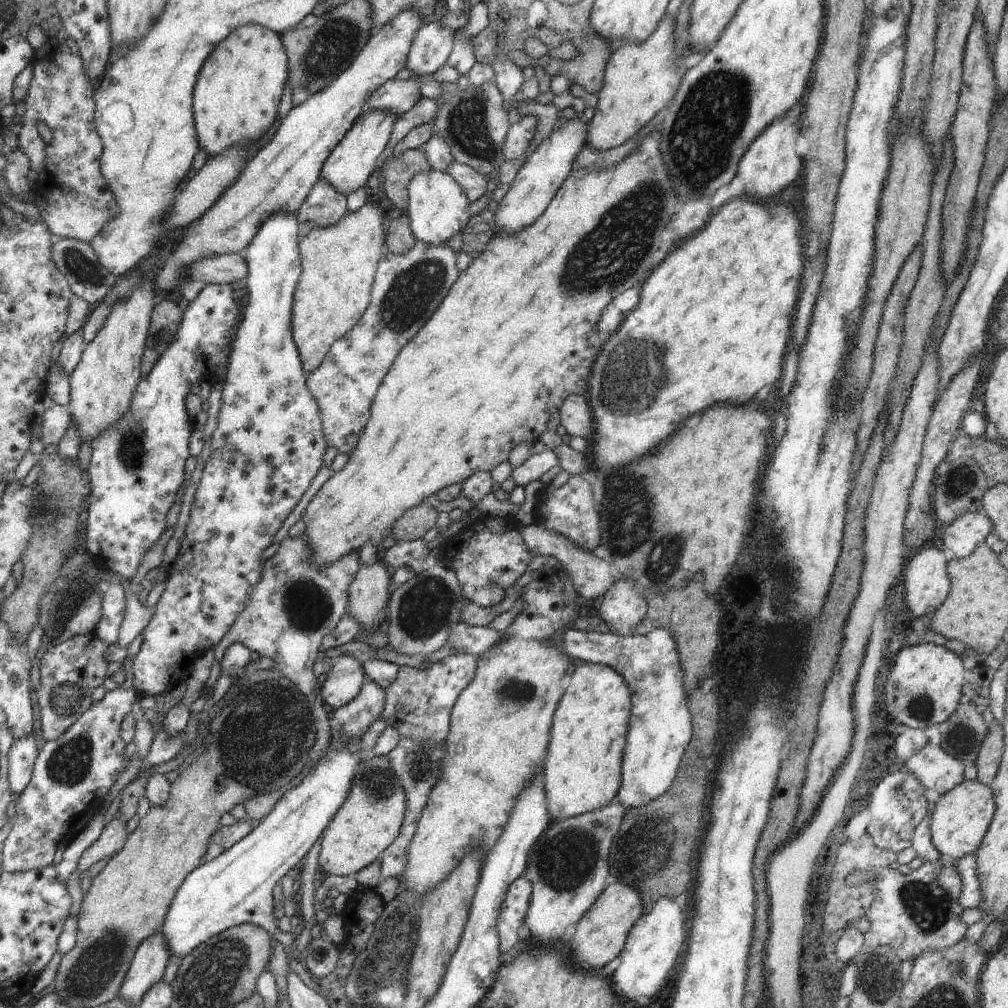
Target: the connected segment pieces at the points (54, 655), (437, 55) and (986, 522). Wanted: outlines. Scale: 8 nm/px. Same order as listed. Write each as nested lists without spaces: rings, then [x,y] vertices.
[[[92,633],[78,635],[48,648],[40,660],[40,686],[37,688],[40,706],[41,733],[45,741],[60,738],[93,703],[94,688],[102,685],[106,676],[104,652],[108,643]]]
[[[437,16],[424,22],[414,35],[406,68],[418,77],[432,75],[442,68],[453,49],[453,34],[441,27]]]
[[[969,512],[942,526],[944,534],[939,534],[945,548],[954,552],[956,559],[963,559],[981,543],[988,534],[994,532],[992,521],[984,512]]]

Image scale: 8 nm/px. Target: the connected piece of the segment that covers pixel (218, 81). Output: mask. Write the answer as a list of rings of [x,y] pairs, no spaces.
[[[242,25],[210,54],[193,90],[193,115],[199,148],[209,157],[260,140],[279,121],[278,104],[288,78],[280,34],[260,25]]]

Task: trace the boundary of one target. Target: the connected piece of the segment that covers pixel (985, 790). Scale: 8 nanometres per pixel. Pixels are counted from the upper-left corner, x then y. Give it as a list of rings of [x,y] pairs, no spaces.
[[[964,780],[935,804],[930,820],[931,841],[945,858],[955,860],[973,854],[981,845],[995,813],[993,792],[989,786],[978,781]]]

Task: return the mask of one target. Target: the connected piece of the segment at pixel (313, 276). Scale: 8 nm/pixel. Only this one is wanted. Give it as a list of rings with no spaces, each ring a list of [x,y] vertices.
[[[366,203],[355,213],[347,212],[331,227],[314,229],[298,240],[301,258],[301,275],[293,294],[292,330],[305,374],[314,372],[327,355],[330,346],[352,330],[368,308],[371,288],[375,279],[378,263],[385,248],[384,212],[379,205]]]

